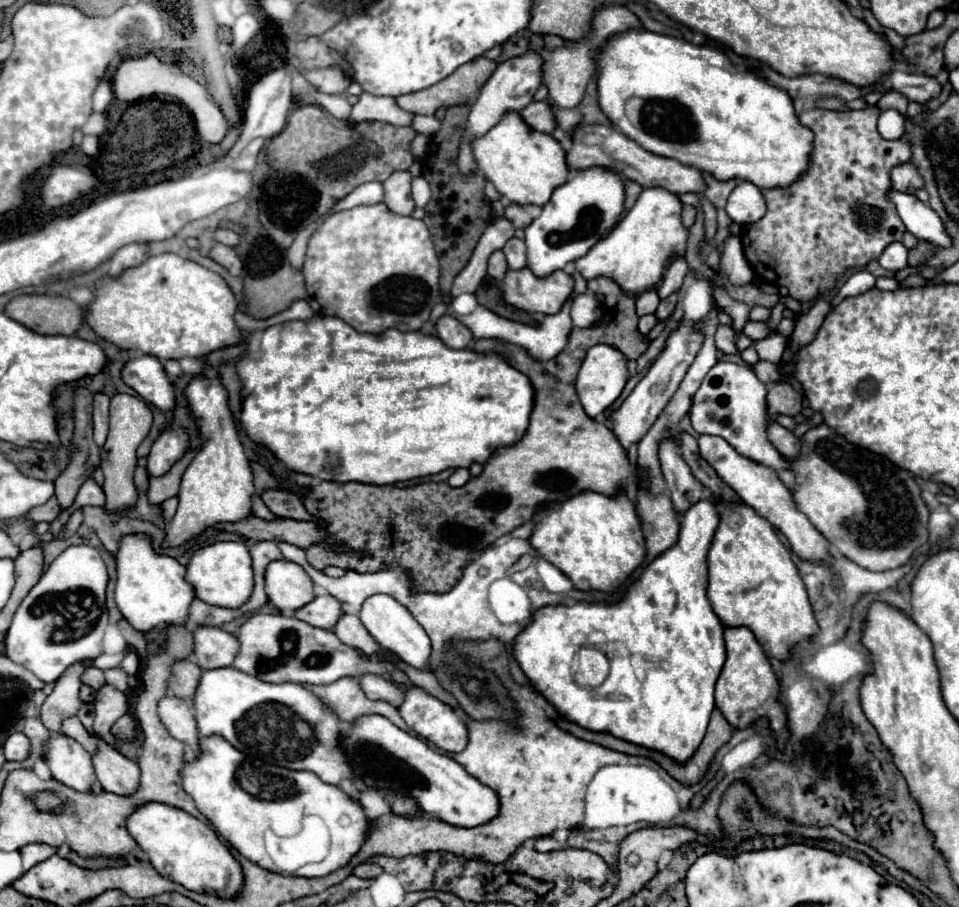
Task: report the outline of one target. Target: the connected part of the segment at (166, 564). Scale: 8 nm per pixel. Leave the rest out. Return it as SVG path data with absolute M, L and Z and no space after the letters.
M145 535L123 537L117 553L115 601L127 623L141 633L147 633L157 625L185 625L189 607L195 599L195 587L185 579L185 573L187 569L179 561L155 553Z

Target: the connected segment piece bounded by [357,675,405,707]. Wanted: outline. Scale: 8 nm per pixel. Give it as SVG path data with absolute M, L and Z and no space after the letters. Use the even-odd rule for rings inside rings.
M361 675L357 677L365 695L369 699L377 699L377 701L387 701L391 703L393 707L399 707L405 699L403 691L399 691L399 687L391 681L385 681L385 679L379 679L377 675Z

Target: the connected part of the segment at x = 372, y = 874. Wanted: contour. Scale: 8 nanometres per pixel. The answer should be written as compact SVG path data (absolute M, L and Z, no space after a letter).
M363 863L363 865L357 865L353 873L361 879L375 879L377 875L383 873L383 869L379 865L373 865L373 863Z

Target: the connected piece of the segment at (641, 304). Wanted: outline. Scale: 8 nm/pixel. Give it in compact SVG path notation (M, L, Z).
M645 293L643 297L637 299L635 307L637 307L637 315L643 317L643 315L649 315L649 313L655 313L655 309L658 308L660 298L657 297L657 293Z

